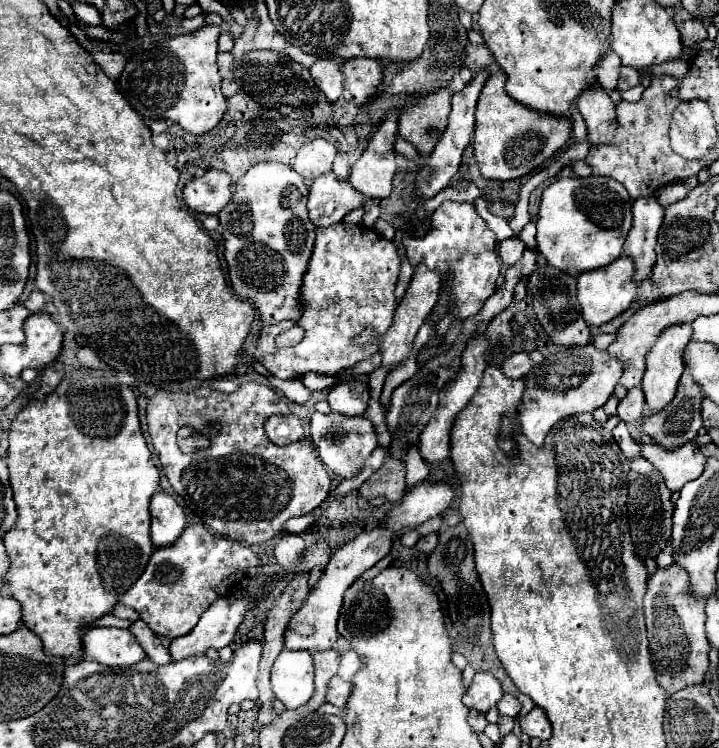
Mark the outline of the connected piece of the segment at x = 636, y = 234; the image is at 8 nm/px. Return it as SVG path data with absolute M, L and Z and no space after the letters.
M640 196L634 200L634 226L626 238L624 254L634 262L636 284L650 278L656 264L656 238L664 220L664 208L654 196Z

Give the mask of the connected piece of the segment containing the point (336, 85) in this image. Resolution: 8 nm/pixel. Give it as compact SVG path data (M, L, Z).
M320 58L310 66L310 76L316 86L324 92L328 102L336 102L344 90L344 78L340 72L340 64Z

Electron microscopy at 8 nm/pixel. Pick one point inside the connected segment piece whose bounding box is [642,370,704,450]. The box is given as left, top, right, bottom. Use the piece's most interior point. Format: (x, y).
(679, 422)

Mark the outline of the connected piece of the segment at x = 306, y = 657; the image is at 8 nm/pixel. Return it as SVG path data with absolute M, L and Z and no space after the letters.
M282 650L272 666L272 690L286 710L304 706L314 692L312 654L306 650Z

